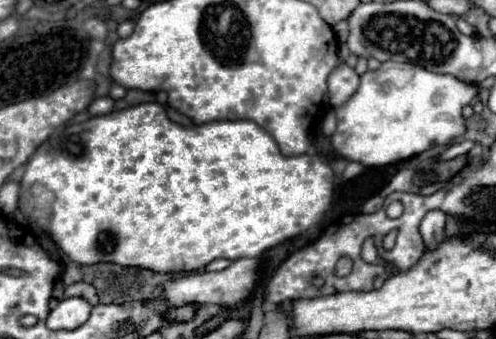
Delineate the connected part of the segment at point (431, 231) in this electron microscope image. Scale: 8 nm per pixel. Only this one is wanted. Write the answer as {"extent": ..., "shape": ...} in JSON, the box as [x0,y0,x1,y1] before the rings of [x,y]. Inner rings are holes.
{"extent":[421,209,445,249],"shape":[[[441,209],[429,211],[421,221],[421,235],[429,249],[433,249],[445,237],[445,213]]]}

